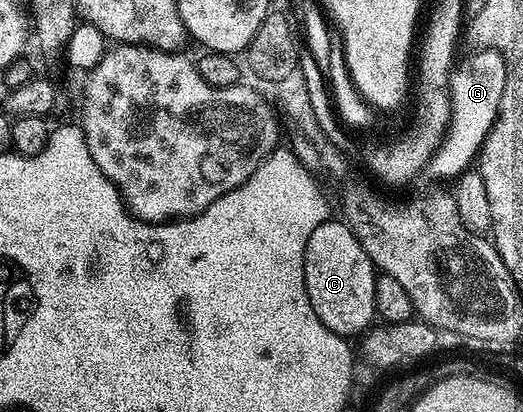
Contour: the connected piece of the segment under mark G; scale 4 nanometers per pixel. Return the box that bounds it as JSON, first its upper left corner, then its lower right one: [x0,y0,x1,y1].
[424,49,506,180]

